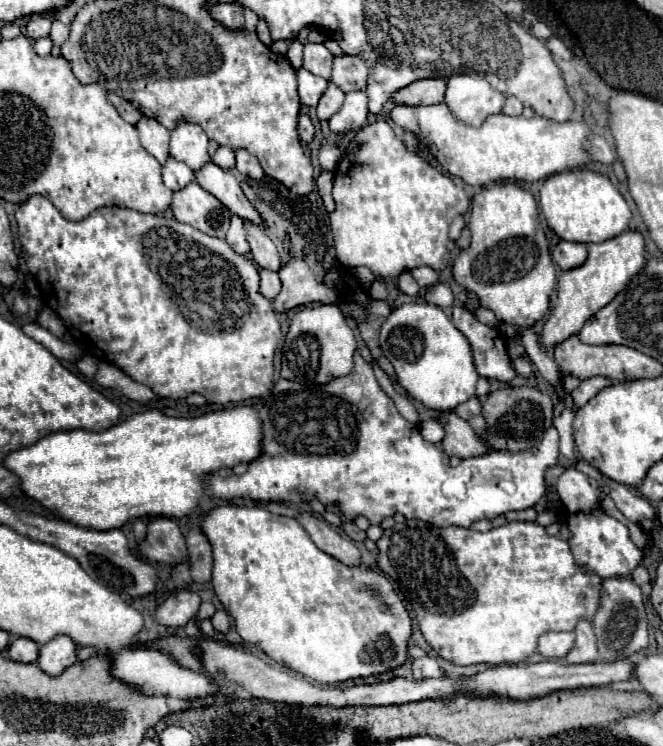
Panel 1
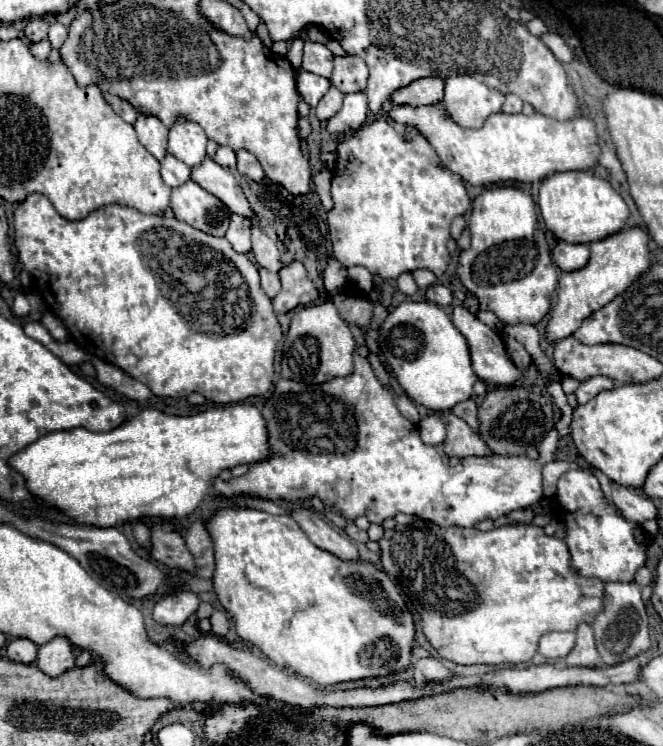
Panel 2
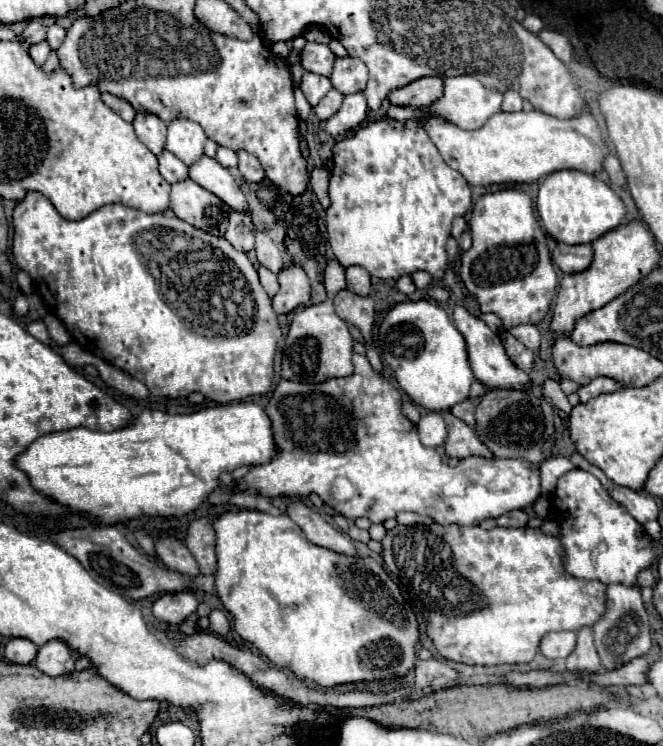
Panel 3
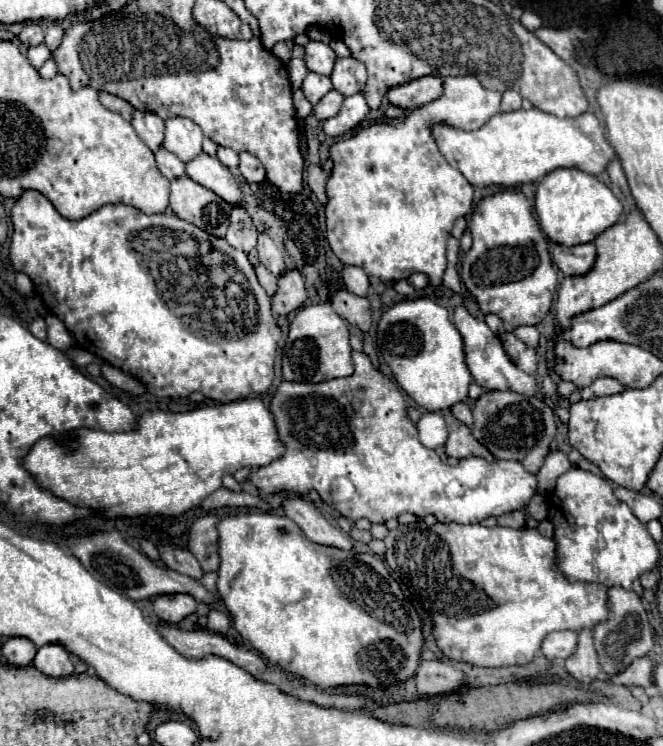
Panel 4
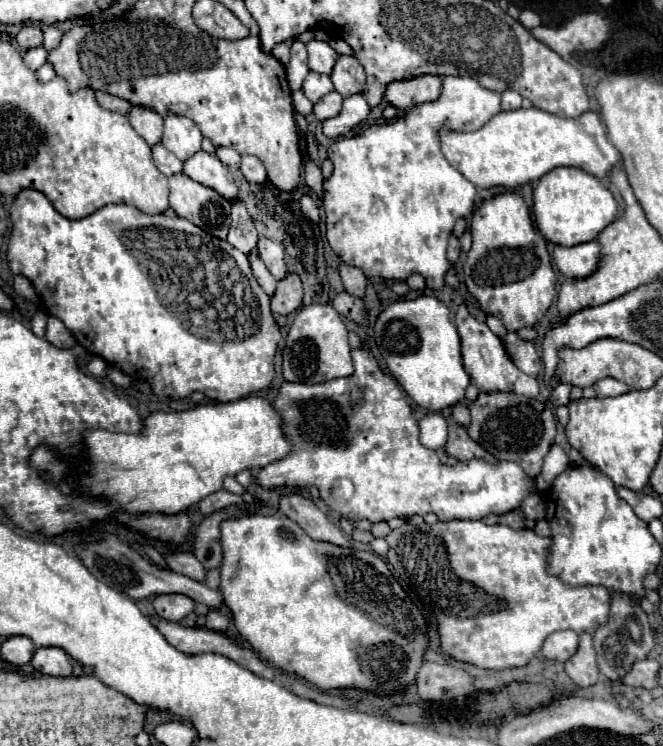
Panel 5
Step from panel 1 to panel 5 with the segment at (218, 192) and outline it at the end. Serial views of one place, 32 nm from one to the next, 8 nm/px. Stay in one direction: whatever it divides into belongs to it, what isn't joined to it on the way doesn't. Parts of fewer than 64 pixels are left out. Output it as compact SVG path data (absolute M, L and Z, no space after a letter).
M204 150L196 152L184 162L184 174L208 188L216 188L216 192L220 192L228 200L234 200L238 196L238 188L232 182L232 174L226 166L222 166L216 154L208 154Z

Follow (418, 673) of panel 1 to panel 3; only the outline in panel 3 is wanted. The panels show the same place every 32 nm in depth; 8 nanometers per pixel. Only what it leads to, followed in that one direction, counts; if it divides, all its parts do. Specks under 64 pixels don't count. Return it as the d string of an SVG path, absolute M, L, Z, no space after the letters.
M432 658L432 660L418 660L416 670L416 690L418 692L436 692L442 688L450 688L452 682L460 676L454 668L446 666L444 662Z

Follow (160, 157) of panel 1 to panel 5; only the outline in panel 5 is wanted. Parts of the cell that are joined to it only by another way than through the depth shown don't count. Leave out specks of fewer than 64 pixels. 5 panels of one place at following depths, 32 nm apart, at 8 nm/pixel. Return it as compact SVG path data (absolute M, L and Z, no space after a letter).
M132 104L130 112L128 112L128 120L134 126L134 130L148 142L148 146L160 142L164 120L158 112L154 112L150 108L144 108L144 106Z

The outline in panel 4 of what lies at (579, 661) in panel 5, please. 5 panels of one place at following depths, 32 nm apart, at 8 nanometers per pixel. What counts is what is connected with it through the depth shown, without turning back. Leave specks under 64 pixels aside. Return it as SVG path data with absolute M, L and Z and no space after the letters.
M582 630L578 634L578 648L566 660L566 672L580 684L592 684L594 680L602 678L598 656L592 644L592 630Z

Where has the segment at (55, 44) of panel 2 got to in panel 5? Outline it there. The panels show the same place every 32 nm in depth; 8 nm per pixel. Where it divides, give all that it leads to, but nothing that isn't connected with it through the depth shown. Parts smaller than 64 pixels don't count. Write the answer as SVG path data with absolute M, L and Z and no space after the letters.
M46 26L44 28L44 48L54 50L62 40L62 32L56 26Z

